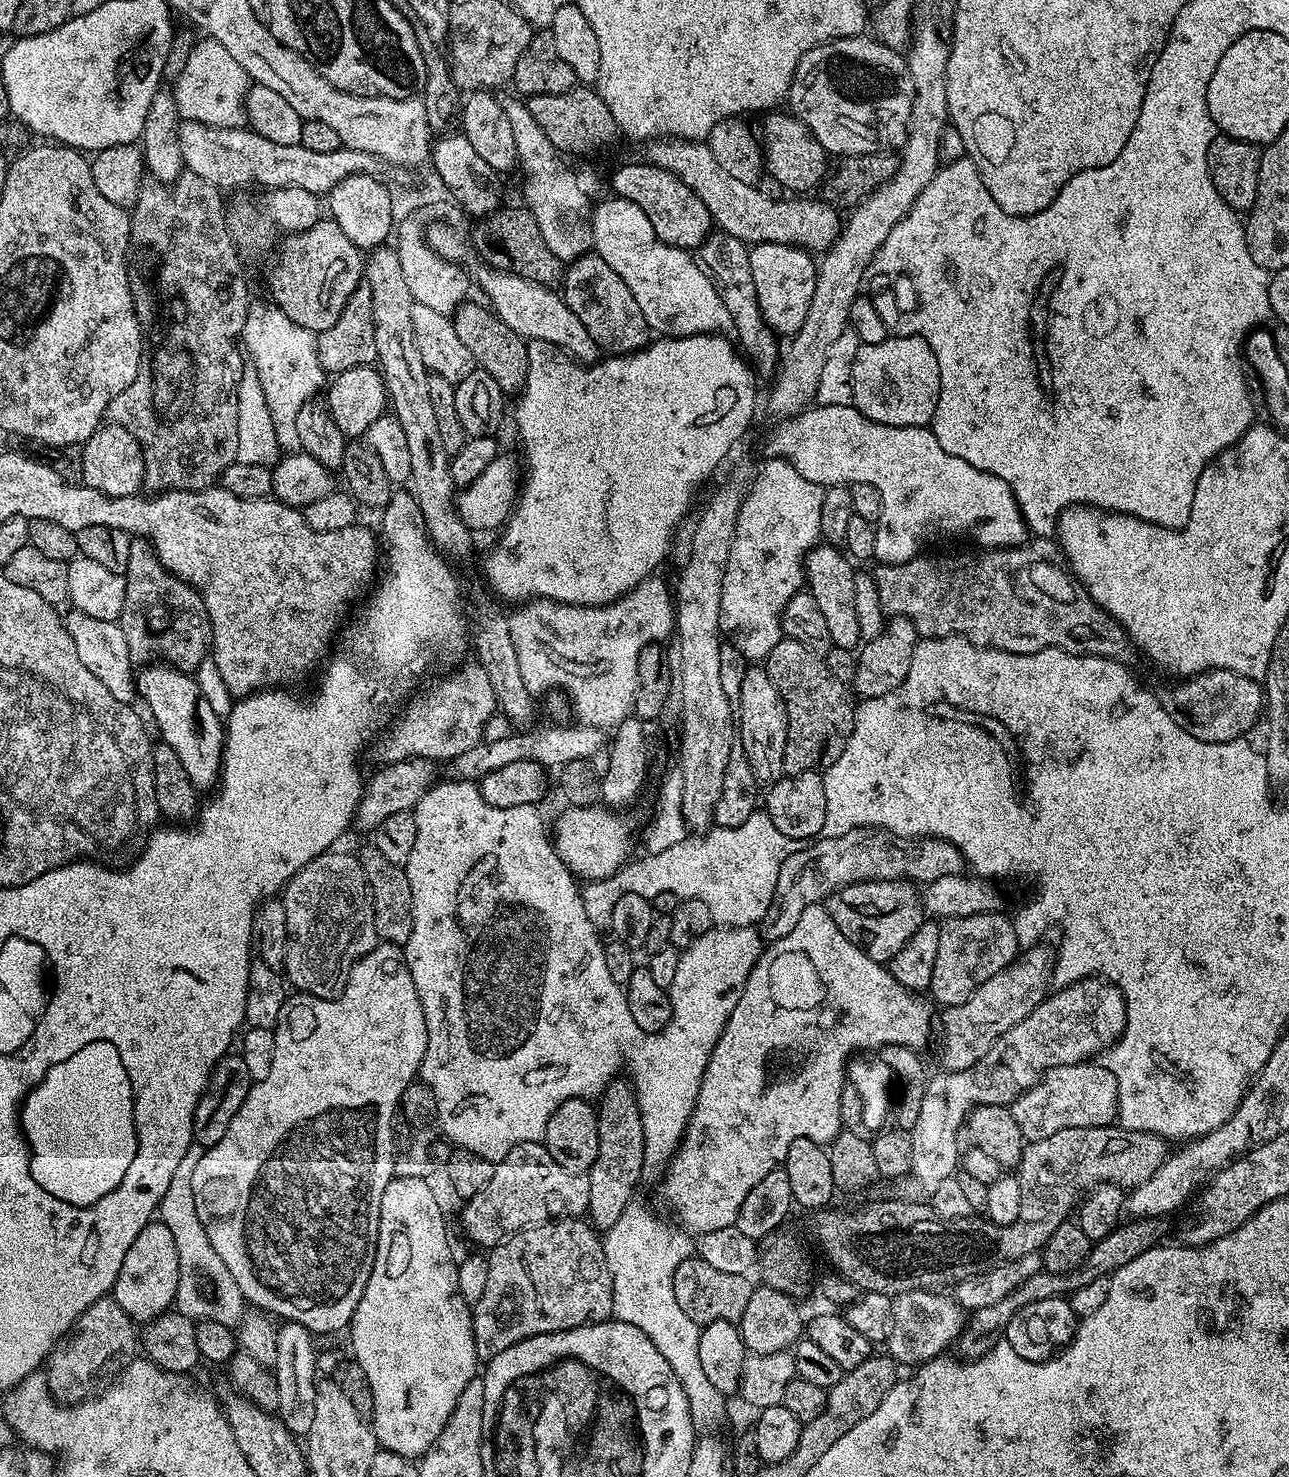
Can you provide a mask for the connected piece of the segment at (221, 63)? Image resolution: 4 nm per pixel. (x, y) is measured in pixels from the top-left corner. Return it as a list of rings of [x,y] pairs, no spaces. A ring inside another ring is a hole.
[[[207,38],[197,39],[186,70],[174,81],[174,95],[180,120],[193,120],[215,128],[239,128],[245,123],[245,96],[250,81],[246,70],[234,62],[233,56]]]

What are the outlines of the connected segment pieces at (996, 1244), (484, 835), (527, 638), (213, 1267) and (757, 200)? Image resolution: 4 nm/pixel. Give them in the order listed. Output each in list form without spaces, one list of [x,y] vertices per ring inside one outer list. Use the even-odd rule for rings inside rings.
[[[1119,1126],[1058,1130],[1058,1134],[1050,1134],[1050,1138],[1024,1145],[1018,1165],[1022,1210],[1018,1210],[1018,1218],[1014,1218],[1014,1222],[996,1224],[987,1218],[976,1220],[975,1215],[964,1216],[961,1220],[943,1220],[927,1203],[903,1204],[900,1200],[880,1200],[857,1212],[817,1211],[813,1215],[816,1217],[812,1220],[812,1236],[820,1243],[821,1250],[832,1256],[831,1267],[836,1270],[848,1268],[846,1277],[864,1292],[877,1292],[895,1298],[902,1292],[944,1290],[947,1284],[948,1287],[955,1286],[958,1281],[976,1276],[995,1264],[1004,1264],[1007,1260],[1043,1249],[1050,1234],[1054,1234],[1054,1230],[1058,1230],[1058,1226],[1073,1215],[1085,1194],[1099,1184],[1116,1184],[1125,1190],[1137,1188],[1146,1182],[1146,1178],[1150,1178],[1150,1174],[1154,1174],[1154,1170],[1158,1170],[1158,1166],[1162,1166],[1169,1154],[1169,1141],[1153,1132]]]
[[[451,778],[445,781],[445,784],[433,783],[428,793],[416,804],[414,815],[418,826],[418,838],[414,838],[414,850],[402,865],[412,891],[412,929],[410,938],[402,946],[402,951],[406,966],[410,970],[410,978],[414,978],[414,990],[418,990],[418,998],[422,1002],[422,1014],[426,1018],[428,1031],[426,1054],[420,1063],[418,1076],[434,1094],[440,1119],[439,1131],[443,1135],[445,1132],[453,1140],[456,1148],[465,1148],[493,1162],[501,1160],[506,1158],[506,1154],[510,1154],[510,1150],[514,1150],[514,1146],[522,1142],[543,1141],[546,1126],[554,1110],[558,1110],[562,1102],[591,1101],[599,1097],[604,1089],[621,1075],[620,1067],[628,1060],[627,1075],[636,1090],[636,1104],[640,1108],[644,1127],[644,1163],[649,1169],[663,1169],[675,1156],[681,1140],[684,1139],[684,1132],[688,1129],[692,1111],[698,1102],[698,1090],[702,1086],[702,1078],[706,1074],[706,1066],[710,1062],[714,1046],[726,1026],[729,1014],[734,1010],[734,1006],[738,1006],[738,998],[742,994],[750,970],[760,960],[761,933],[752,926],[749,928],[713,926],[706,934],[698,937],[690,947],[683,949],[678,962],[678,974],[674,974],[674,982],[667,988],[672,1003],[670,1022],[660,1032],[644,1032],[638,1026],[638,1022],[630,1018],[624,988],[618,982],[614,982],[614,978],[610,978],[604,953],[605,941],[600,940],[601,933],[594,926],[594,922],[586,918],[577,881],[568,867],[558,858],[555,844],[545,843],[544,852],[536,849],[536,836],[544,832],[544,820],[536,816],[537,809],[530,804],[509,808],[490,806],[482,798],[479,787],[473,781]]]
[[[653,574],[648,579],[642,581],[637,588],[631,588],[625,596],[619,596],[617,600],[611,600],[608,604],[598,604],[589,606],[587,604],[560,604],[557,600],[546,600],[543,598],[532,598],[521,603],[516,613],[508,616],[510,626],[510,638],[514,638],[514,654],[518,654],[518,670],[522,670],[522,682],[526,682],[526,690],[533,694],[539,692],[551,693],[559,690],[566,697],[571,711],[575,712],[575,719],[582,724],[602,728],[605,730],[615,729],[616,725],[627,719],[632,712],[634,702],[634,692],[636,686],[636,671],[638,670],[638,654],[647,644],[660,644],[674,632],[674,596],[668,588],[659,580],[659,575]]]
[[[193,1142],[186,1150],[182,1162],[178,1162],[178,1170],[174,1170],[174,1178],[170,1178],[170,1186],[166,1186],[166,1194],[160,1199],[158,1220],[170,1229],[170,1235],[174,1237],[174,1246],[178,1246],[180,1263],[178,1311],[193,1322],[207,1318],[214,1322],[236,1326],[246,1311],[245,1298],[230,1278],[226,1266],[222,1266],[222,1258],[214,1254],[210,1238],[206,1238],[206,1230],[202,1222],[198,1222],[198,1214],[194,1210],[194,1190],[190,1186],[190,1178],[194,1178],[194,1166],[198,1166],[198,1158],[202,1158],[204,1150],[202,1145]],[[204,1272],[216,1283],[216,1297],[213,1300],[204,1293],[204,1288],[200,1285],[204,1280]]]
[[[669,138],[651,141],[647,148],[647,163],[662,170],[670,170],[679,180],[686,182],[686,186],[690,186],[690,190],[694,190],[694,194],[698,194],[698,198],[702,198],[702,202],[706,202],[706,210],[710,210],[715,227],[721,232],[738,238],[743,244],[749,246],[754,244],[792,244],[795,248],[803,248],[812,254],[823,254],[840,235],[842,220],[841,217],[836,217],[839,216],[837,209],[833,208],[831,204],[820,198],[817,200],[808,200],[812,198],[785,198],[783,200],[766,198],[763,194],[758,194],[756,185],[738,182],[738,178],[726,174],[726,170],[722,170],[722,166],[718,166],[718,162],[714,162],[714,154],[710,154],[707,143]]]

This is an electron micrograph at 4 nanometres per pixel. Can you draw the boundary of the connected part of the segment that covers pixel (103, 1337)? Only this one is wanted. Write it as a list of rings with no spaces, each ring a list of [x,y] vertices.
[[[115,1295],[98,1298],[72,1325],[68,1335],[52,1347],[46,1361],[48,1392],[59,1404],[81,1404],[101,1387],[103,1376],[112,1378],[128,1364],[138,1352],[138,1328],[118,1306]]]

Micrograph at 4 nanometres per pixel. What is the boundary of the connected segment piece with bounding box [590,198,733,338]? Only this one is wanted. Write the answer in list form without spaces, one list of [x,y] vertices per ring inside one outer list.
[[[611,198],[604,200],[600,205],[593,207],[590,212],[590,223],[592,226],[592,242],[595,255],[601,256],[630,286],[630,294],[638,301],[638,306],[642,310],[642,318],[646,318],[649,329],[661,337],[669,336],[694,336],[697,334],[728,334],[733,331],[730,310],[722,306],[722,298],[718,298],[718,290],[710,282],[710,278],[700,269],[691,251],[676,248],[672,244],[662,242],[654,234],[654,226],[650,226],[650,218],[634,206],[634,202]]]

